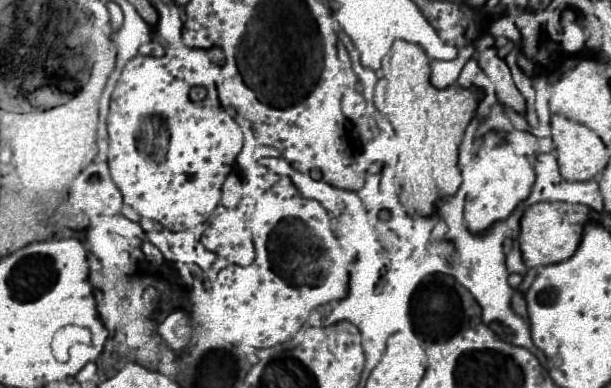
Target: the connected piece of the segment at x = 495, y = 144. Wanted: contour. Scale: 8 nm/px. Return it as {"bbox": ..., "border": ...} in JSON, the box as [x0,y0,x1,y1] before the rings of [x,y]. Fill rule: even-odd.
{"bbox":[461,131,535,233],"border":[[[487,131],[483,135],[477,151],[477,166],[477,171],[468,171],[461,185],[468,187],[465,221],[475,233],[485,231],[493,223],[505,219],[517,207],[517,203],[529,195],[535,181],[533,165],[525,155],[515,155],[513,145],[507,141],[503,131]]]}

